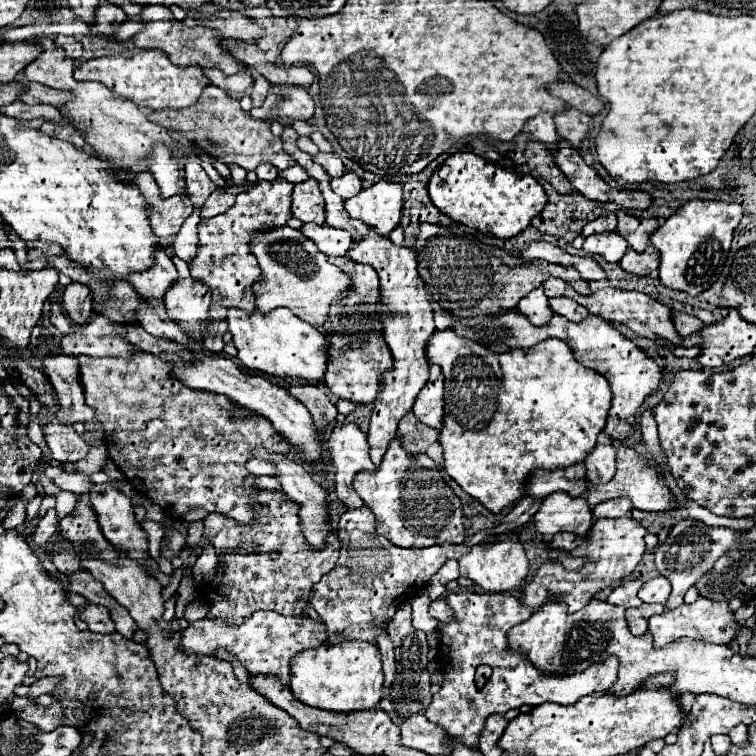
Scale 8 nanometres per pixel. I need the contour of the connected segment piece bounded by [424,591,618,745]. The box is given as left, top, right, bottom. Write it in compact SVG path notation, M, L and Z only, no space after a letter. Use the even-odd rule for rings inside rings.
M456 591L448 593L444 599L454 609L454 621L438 625L438 665L444 673L444 683L440 691L432 695L430 707L424 715L432 723L444 727L448 735L462 739L466 745L478 745L478 735L484 721L492 713L506 713L508 709L518 709L522 705L536 707L546 701L572 705L584 695L608 693L618 679L618 657L594 663L586 671L576 671L574 675L542 675L536 671L534 663L522 659L518 651L510 651L510 645L506 643L508 629L533 614L530 607L526 607L516 595ZM478 665L492 667L492 677L484 689L474 685L474 669Z

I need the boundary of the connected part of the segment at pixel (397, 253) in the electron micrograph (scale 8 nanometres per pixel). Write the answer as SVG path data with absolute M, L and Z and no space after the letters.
M370 227L370 235L366 235L366 239L352 243L348 257L352 261L372 265L380 275L382 303L384 303L384 307L380 309L382 313L380 317L384 323L384 339L394 357L394 367L384 373L380 393L372 403L368 443L370 443L370 459L374 461L374 465L378 465L388 449L388 443L396 437L398 421L412 409L416 395L420 393L420 389L428 379L430 363L426 359L426 343L436 329L434 329L432 305L430 299L426 297L424 281L416 271L416 255L412 249L394 245L388 237L378 235L378 231Z

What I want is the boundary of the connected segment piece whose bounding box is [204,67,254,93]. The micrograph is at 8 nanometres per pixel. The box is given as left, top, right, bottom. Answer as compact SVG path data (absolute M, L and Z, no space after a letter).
M244 67L242 71L238 71L238 75L222 75L222 71L218 69L204 69L204 73L208 75L210 83L224 89L224 91L246 91L252 85L252 73L250 67Z

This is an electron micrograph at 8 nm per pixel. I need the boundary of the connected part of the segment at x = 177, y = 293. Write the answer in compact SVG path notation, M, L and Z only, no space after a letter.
M192 275L186 279L178 279L170 291L164 295L164 305L182 331L192 331L198 341L204 337L204 325L210 321L210 291L206 291L204 283L198 283Z

